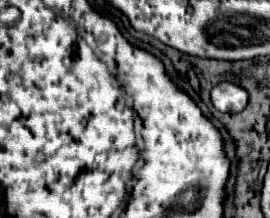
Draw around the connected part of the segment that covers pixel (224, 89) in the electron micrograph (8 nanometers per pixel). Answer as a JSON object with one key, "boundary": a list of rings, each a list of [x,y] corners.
{"boundary":[[[223,81],[213,87],[211,101],[213,101],[215,109],[219,109],[221,113],[239,113],[245,109],[245,105],[249,101],[249,93],[241,85]]]}

